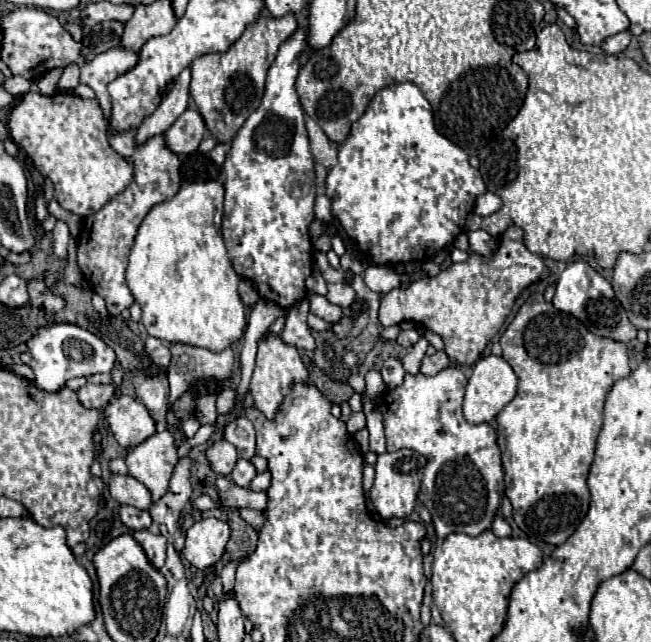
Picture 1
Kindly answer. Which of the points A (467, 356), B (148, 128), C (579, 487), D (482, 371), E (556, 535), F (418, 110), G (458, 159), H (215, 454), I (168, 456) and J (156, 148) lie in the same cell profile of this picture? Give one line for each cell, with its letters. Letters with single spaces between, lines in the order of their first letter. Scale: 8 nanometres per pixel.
A
B
C E
D
F G
H
I
J

